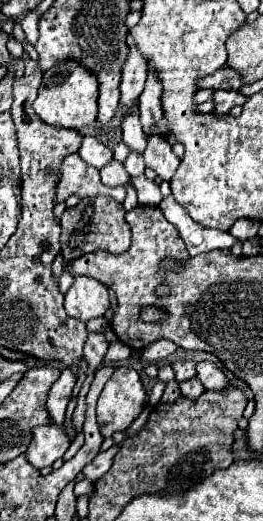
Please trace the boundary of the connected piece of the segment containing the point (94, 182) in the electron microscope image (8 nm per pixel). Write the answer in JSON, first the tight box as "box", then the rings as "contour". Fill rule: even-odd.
{"box":[57,153,127,203],"contour":[[[79,153],[65,157],[61,165],[61,181],[57,185],[57,201],[65,201],[69,195],[77,197],[97,197],[109,195],[123,203],[127,191],[125,187],[105,187],[99,179],[99,169],[87,165]]]}

